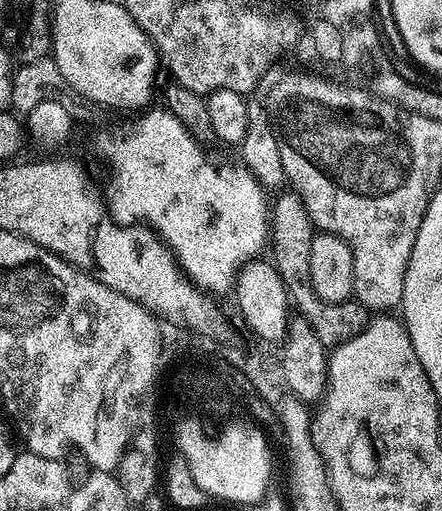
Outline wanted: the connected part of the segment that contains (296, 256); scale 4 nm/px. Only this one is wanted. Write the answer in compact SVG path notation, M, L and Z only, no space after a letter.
M285 191L285 194L271 205L271 228L269 241L273 254L271 260L273 266L279 271L283 279L283 287L289 293L289 300L295 306L296 312L307 319L319 341L326 349L334 349L349 341L355 334L361 334L371 320L370 312L364 305L360 305L355 299L340 301L339 303L327 303L321 301L319 295L311 287L311 243L315 236L315 226L306 213L301 200L296 193Z

